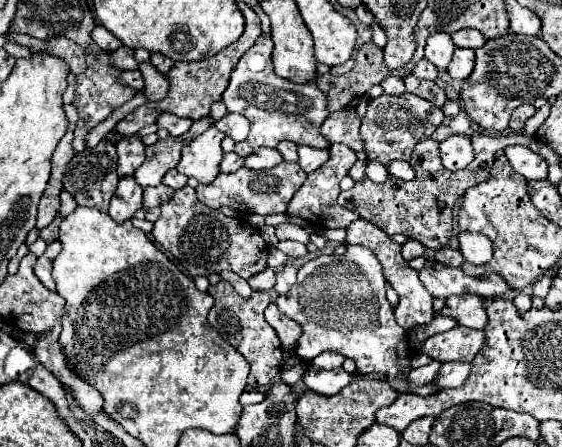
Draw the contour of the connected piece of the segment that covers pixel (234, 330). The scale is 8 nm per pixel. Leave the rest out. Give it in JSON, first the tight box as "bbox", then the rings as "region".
{"bbox":[207,281,283,389],"region":[[[219,281],[217,285],[209,287],[209,291],[215,297],[215,305],[211,307],[207,319],[209,325],[219,331],[219,335],[231,343],[233,347],[237,347],[237,351],[249,361],[251,365],[251,373],[249,373],[249,387],[251,389],[261,389],[265,385],[269,385],[281,371],[281,363],[283,363],[283,351],[281,351],[281,343],[279,337],[275,333],[275,329],[265,321],[263,311],[265,307],[271,303],[269,293],[263,291],[255,291],[251,297],[243,299],[235,293],[235,289],[227,283],[227,281]]]}

